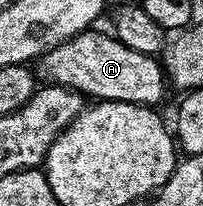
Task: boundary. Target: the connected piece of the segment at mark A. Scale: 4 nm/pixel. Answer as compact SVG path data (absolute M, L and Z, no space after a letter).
M94 28L86 30L42 55L36 66L37 73L41 77L43 74L47 83L68 86L90 100L131 102L157 107L157 102L168 91L163 63L157 57L144 52L132 52L132 48L128 48L109 33L97 34L96 31Z

